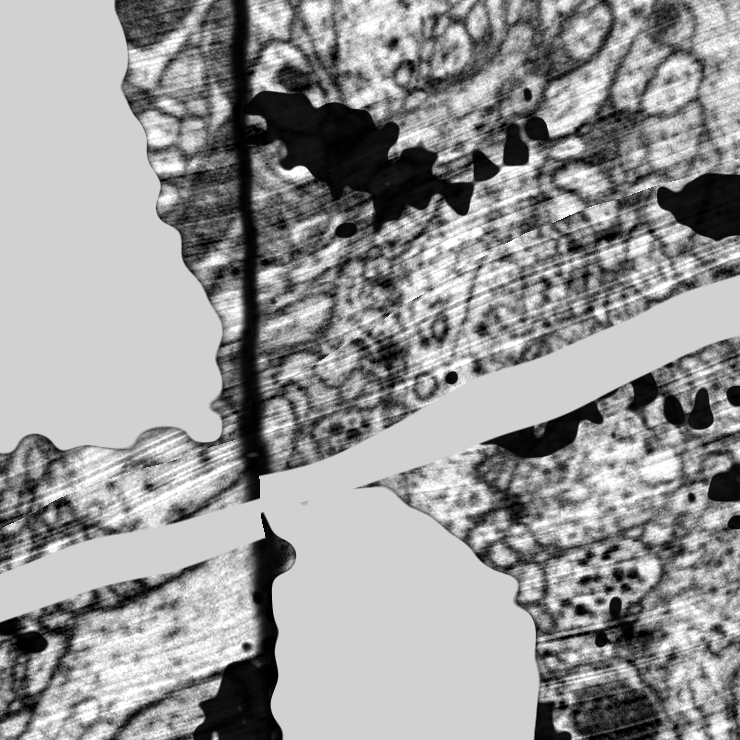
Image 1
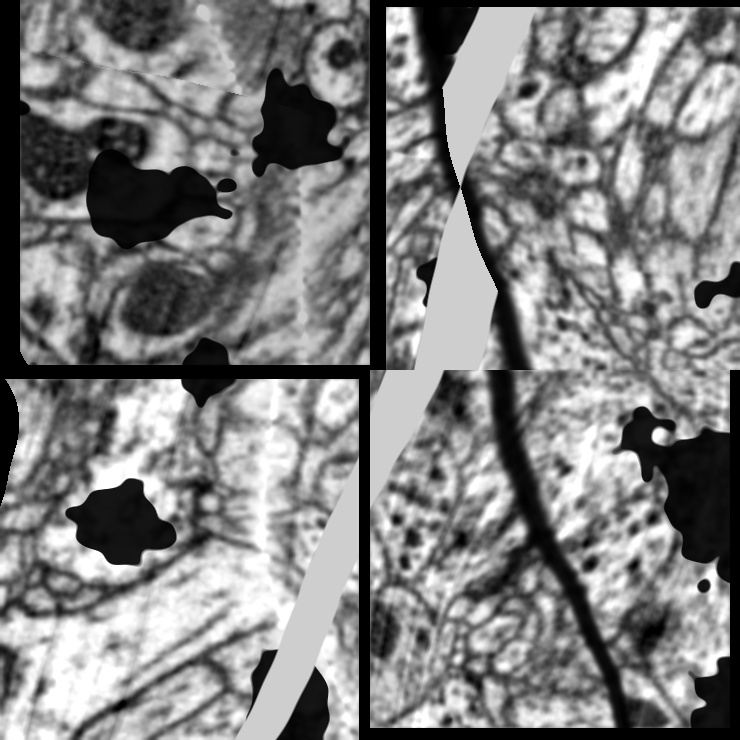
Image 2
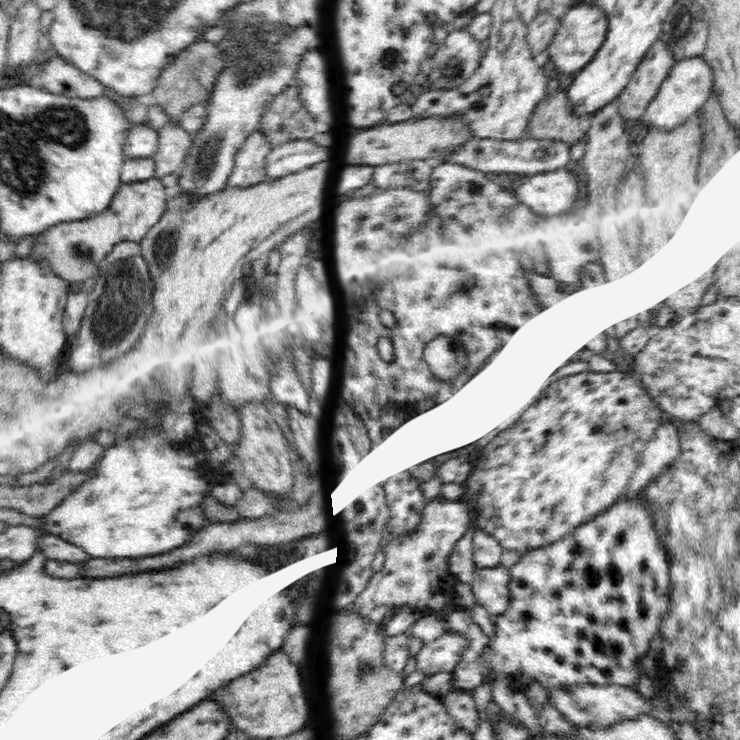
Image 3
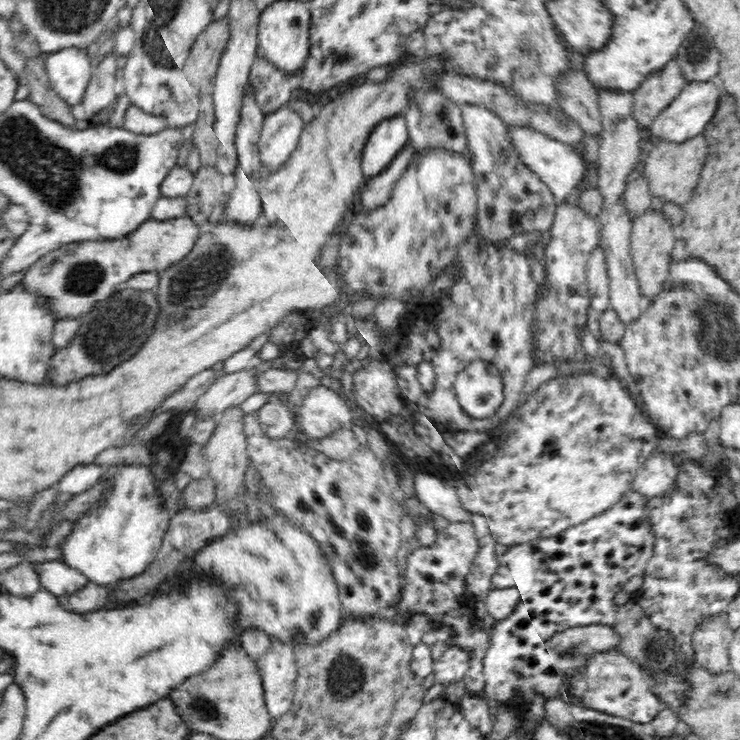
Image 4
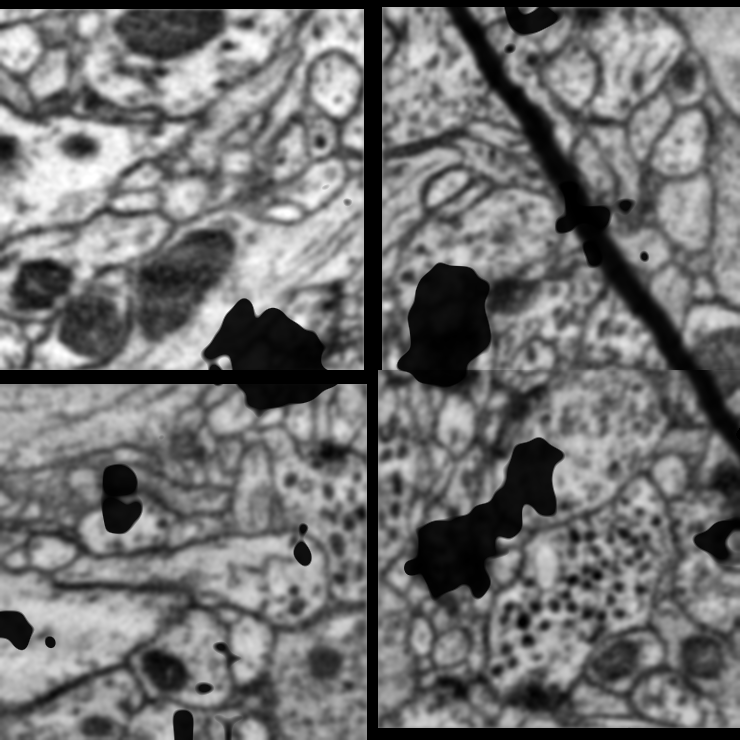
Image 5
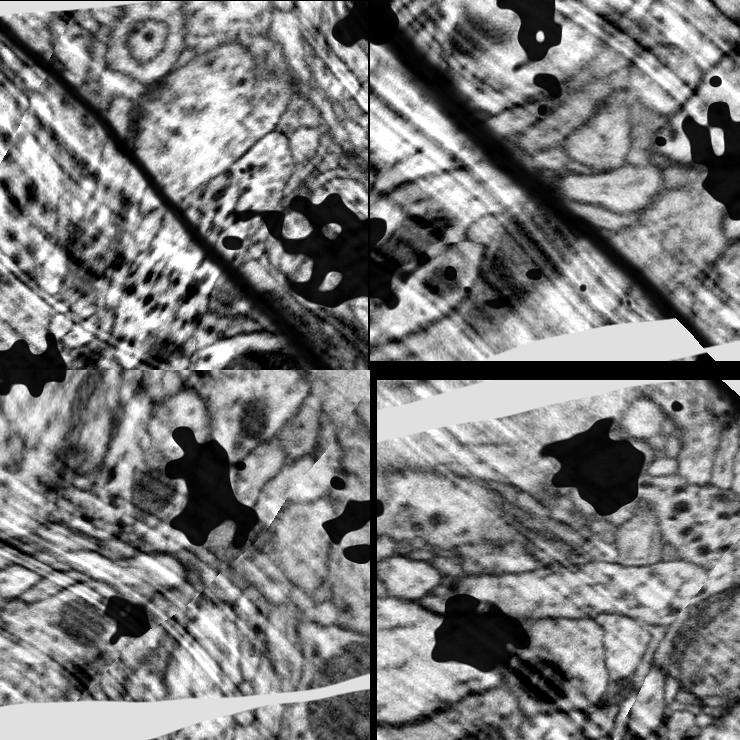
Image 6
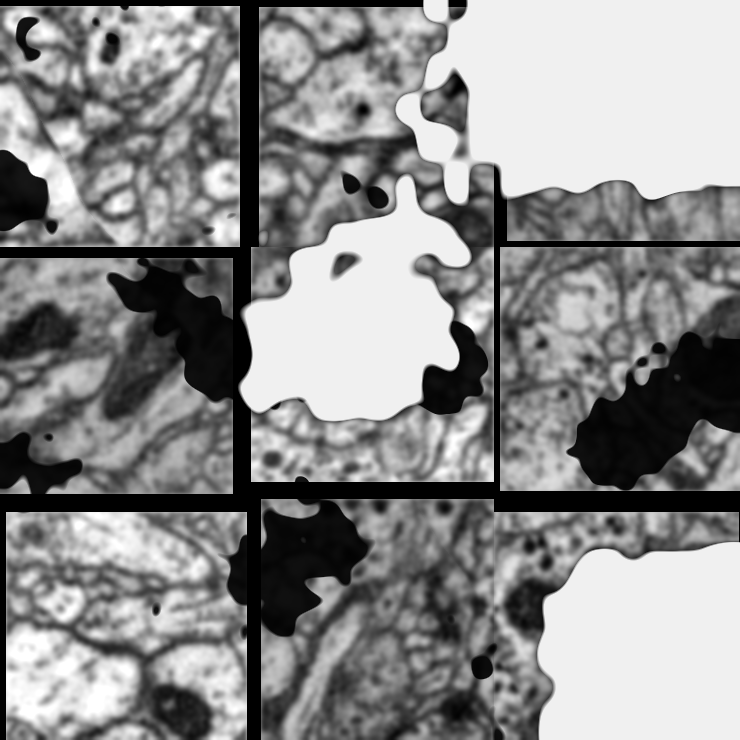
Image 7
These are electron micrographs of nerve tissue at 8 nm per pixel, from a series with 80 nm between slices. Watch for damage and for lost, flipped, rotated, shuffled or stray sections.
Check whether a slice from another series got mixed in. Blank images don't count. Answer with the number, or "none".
none

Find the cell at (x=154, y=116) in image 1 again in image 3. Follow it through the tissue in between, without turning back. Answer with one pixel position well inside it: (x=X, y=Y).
(x=142, y=143)

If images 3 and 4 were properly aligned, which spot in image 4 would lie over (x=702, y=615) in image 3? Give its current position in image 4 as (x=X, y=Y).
(x=673, y=566)

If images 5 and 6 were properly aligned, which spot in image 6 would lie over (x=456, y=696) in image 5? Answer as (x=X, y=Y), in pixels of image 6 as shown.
(x=89, y=364)

